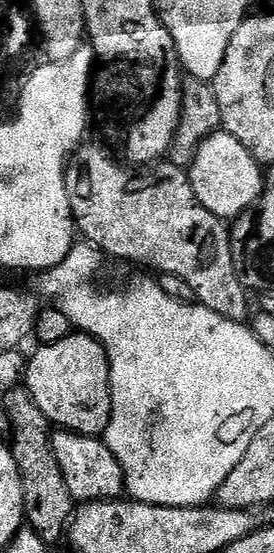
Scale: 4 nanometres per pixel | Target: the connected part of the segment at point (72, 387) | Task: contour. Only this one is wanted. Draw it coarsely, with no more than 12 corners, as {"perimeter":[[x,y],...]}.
{"perimeter":[[74,330],[35,349],[24,387],[51,425],[101,437],[110,367]]}

